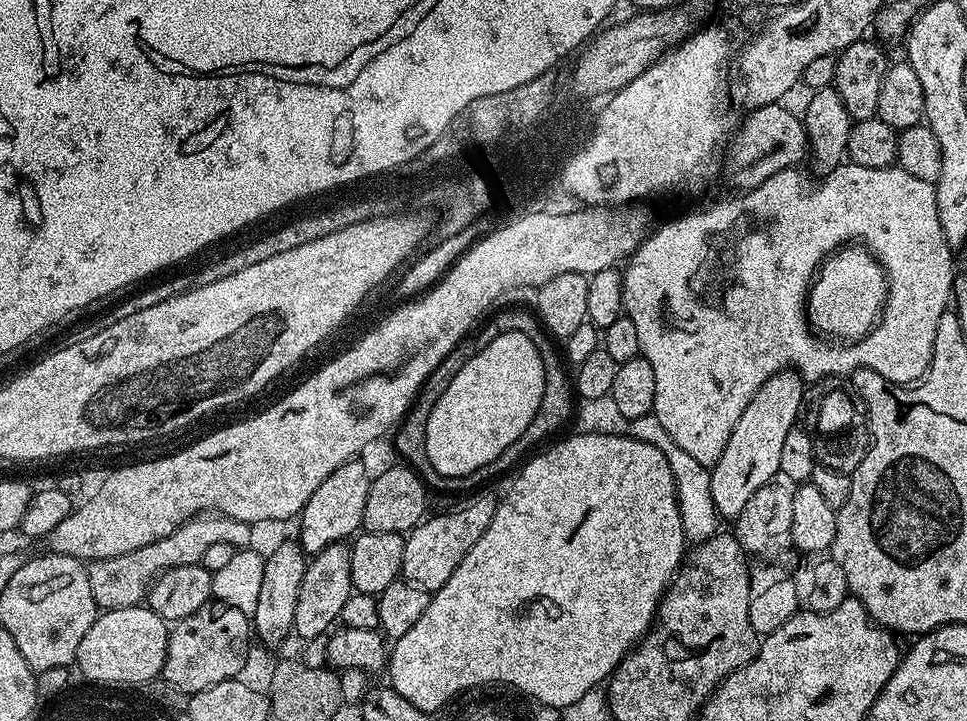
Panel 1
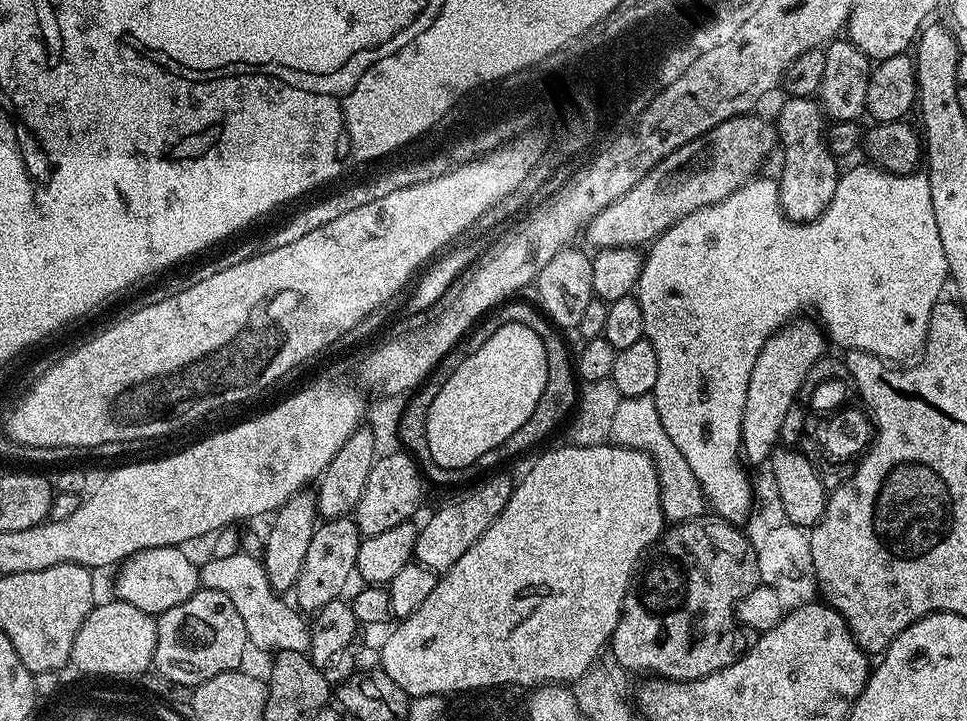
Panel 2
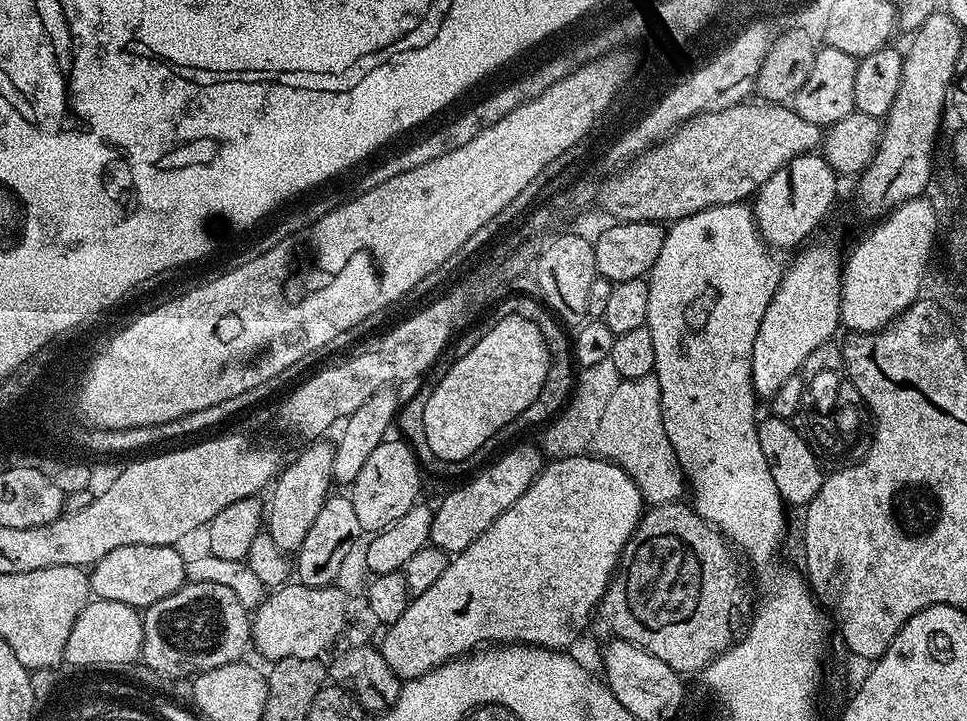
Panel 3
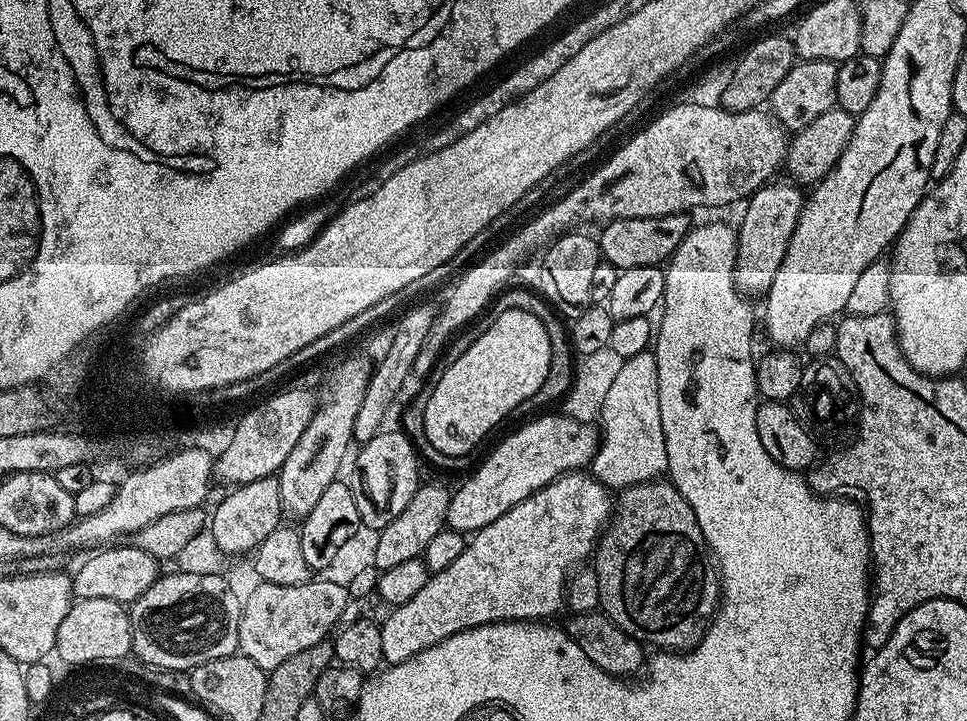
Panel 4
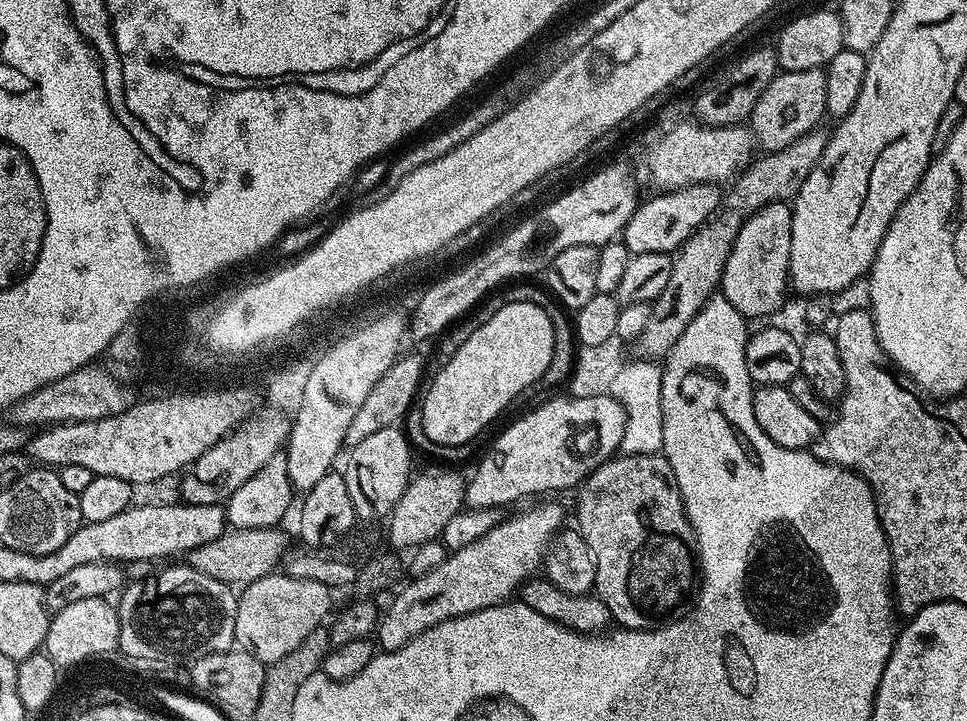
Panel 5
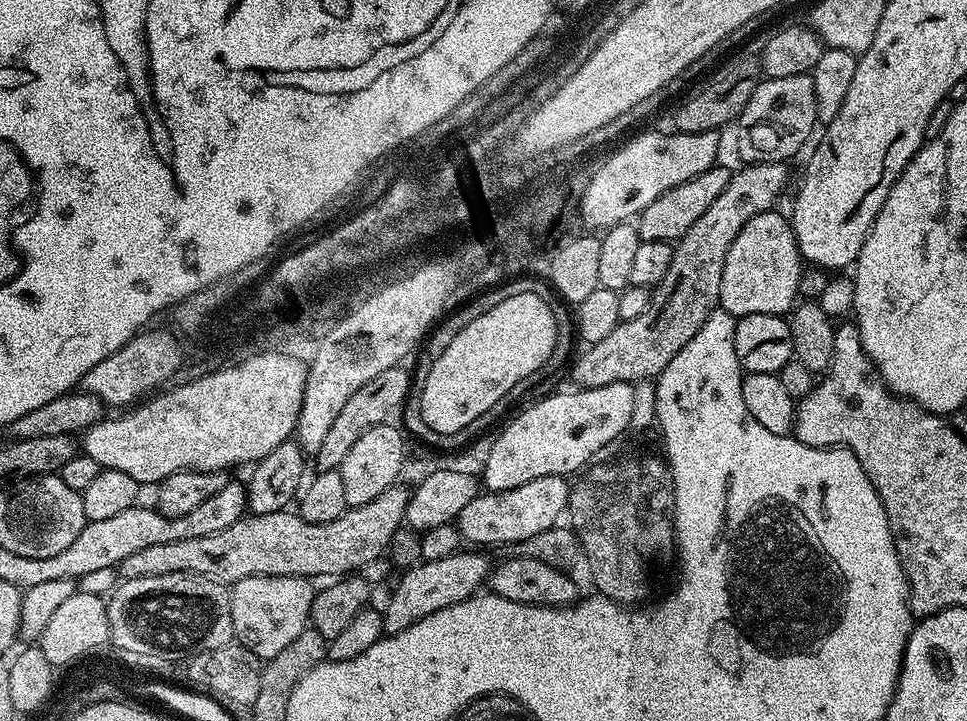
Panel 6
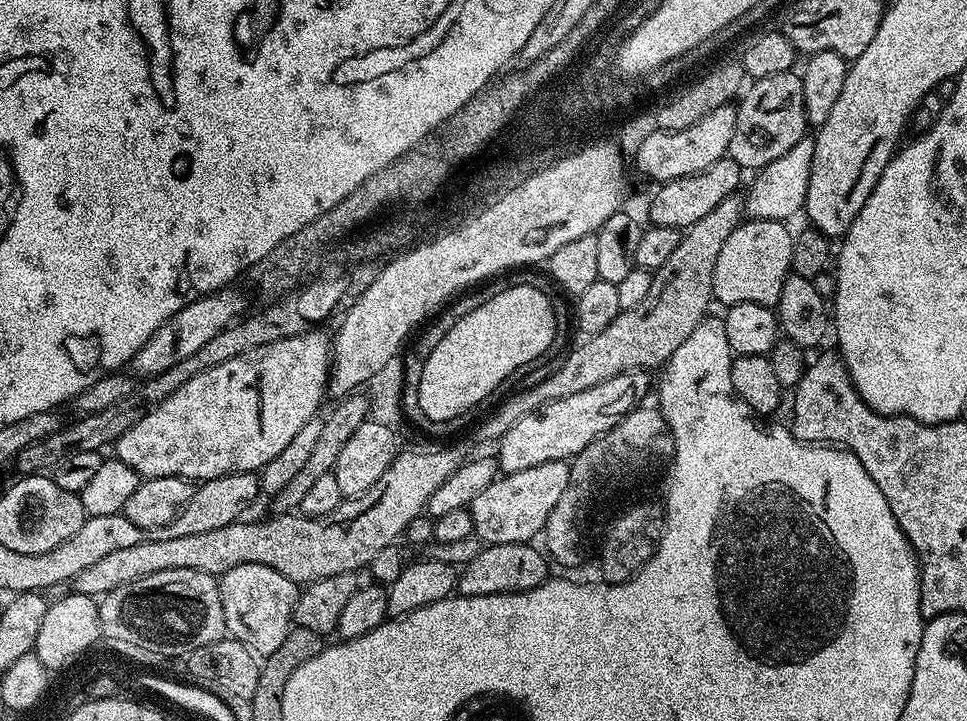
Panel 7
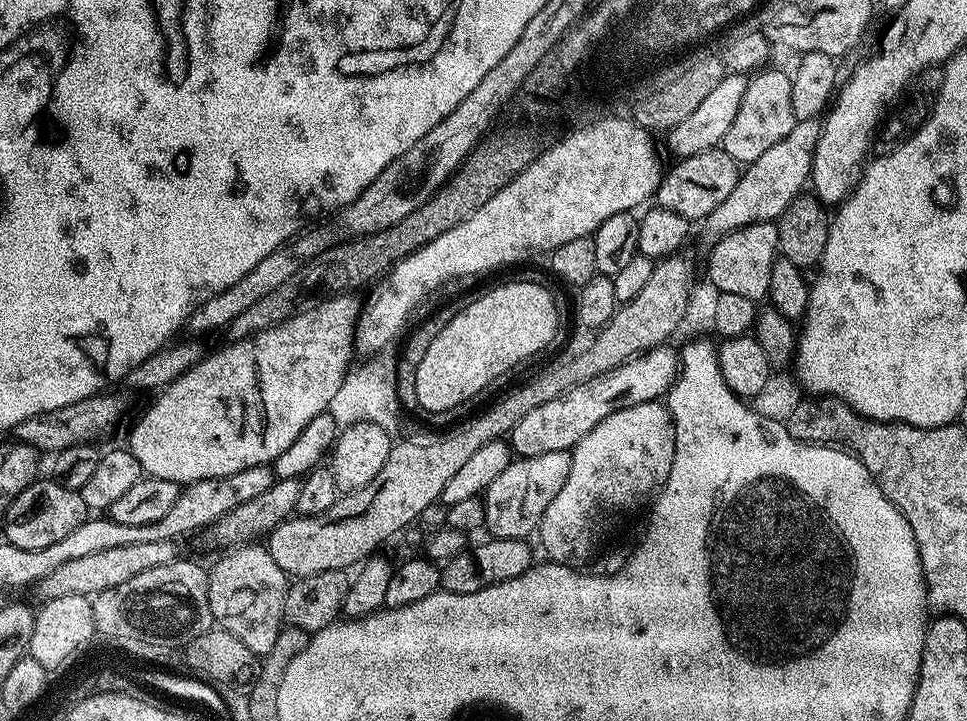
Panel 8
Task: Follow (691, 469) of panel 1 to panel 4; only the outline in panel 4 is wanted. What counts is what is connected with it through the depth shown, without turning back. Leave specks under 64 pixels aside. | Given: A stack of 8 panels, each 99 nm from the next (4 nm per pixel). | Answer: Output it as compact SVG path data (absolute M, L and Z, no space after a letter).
M653 351L643 352L625 360L613 381L598 417L601 441L599 450L592 459L590 474L604 487L622 490L632 484L642 484L648 480L663 477L668 470L665 434L662 432L662 416L659 409L658 368Z

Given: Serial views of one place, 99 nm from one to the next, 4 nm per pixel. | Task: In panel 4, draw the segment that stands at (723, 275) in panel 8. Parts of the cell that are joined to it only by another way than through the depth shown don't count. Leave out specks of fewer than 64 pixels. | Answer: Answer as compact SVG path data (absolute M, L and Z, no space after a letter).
M769 182L748 197L743 205L744 217L736 228L736 287L749 298L763 297L770 290L774 282L774 274L778 274L778 266L782 266L782 258L786 258L786 250L790 246L794 226L798 226L798 218L804 209L805 193L800 193L803 191L795 183L776 183Z

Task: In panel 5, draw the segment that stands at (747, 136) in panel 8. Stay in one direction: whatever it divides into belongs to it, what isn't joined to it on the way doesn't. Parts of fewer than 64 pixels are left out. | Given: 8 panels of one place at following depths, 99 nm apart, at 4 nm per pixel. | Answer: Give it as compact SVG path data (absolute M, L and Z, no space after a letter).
M816 68L810 70L794 70L793 72L781 71L770 82L770 86L766 86L766 90L762 94L762 98L758 98L758 102L754 106L750 117L750 131L754 137L755 143L760 144L765 153L777 152L786 146L790 146L790 142L794 142L798 138L802 138L806 133L812 131L821 123L820 119L825 119L826 113L826 78L824 77L824 68Z

